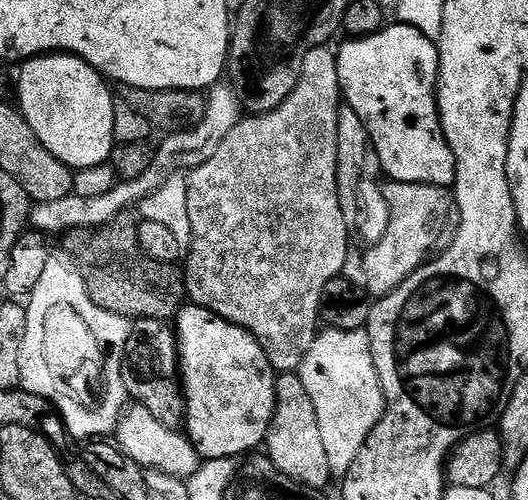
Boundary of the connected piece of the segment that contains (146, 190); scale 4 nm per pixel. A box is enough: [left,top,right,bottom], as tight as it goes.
[29,82,243,237]

